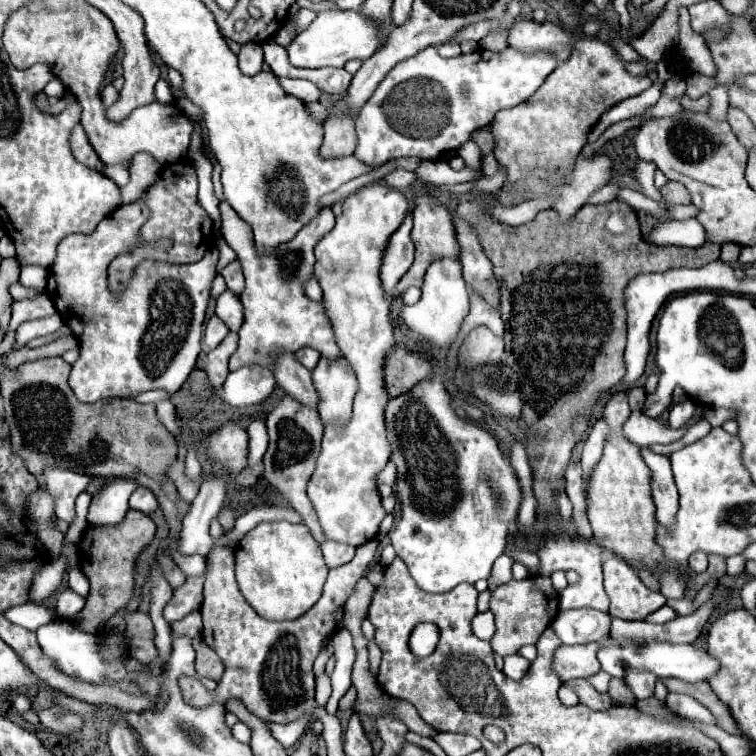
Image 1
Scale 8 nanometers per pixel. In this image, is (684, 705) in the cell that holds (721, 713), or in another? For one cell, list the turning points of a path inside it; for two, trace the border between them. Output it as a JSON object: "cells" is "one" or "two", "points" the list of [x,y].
{"cells":"two","points":[[668,692],[683,693],[689,695],[690,697],[693,697],[696,700],[696,703],[701,703],[716,718],[717,725]]}

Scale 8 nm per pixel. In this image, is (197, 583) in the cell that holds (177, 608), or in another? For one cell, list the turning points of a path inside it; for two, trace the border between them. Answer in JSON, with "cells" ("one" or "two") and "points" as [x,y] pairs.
{"cells":"one","points":[[180,609]]}

